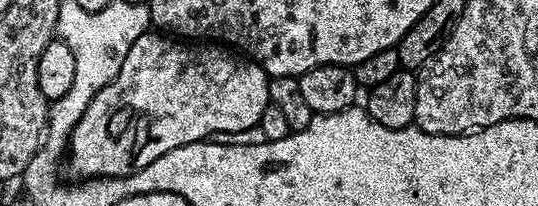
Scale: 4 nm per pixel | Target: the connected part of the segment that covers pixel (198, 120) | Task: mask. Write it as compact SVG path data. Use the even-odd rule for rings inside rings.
M147 31L132 43L132 51L128 51L128 59L124 59L116 79L101 89L80 115L80 123L70 132L64 169L74 179L127 177L176 147L222 135L218 133L253 130L270 105L270 78L255 61L218 43L187 43L158 31Z

